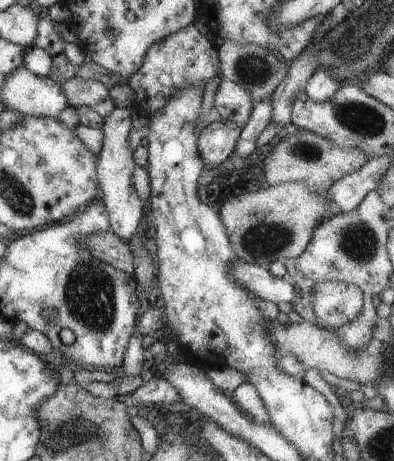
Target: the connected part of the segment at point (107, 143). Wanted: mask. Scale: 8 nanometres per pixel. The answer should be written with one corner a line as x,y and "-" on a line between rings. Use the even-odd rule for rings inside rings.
113,108
113,111
106,115
102,130
104,131
103,145
98,153
98,178
101,199
105,204
110,217
111,232
121,239
129,239
139,223
144,219
145,203
135,191
133,183
134,169
138,161
135,160
134,151
129,146
129,133
131,133
130,108

